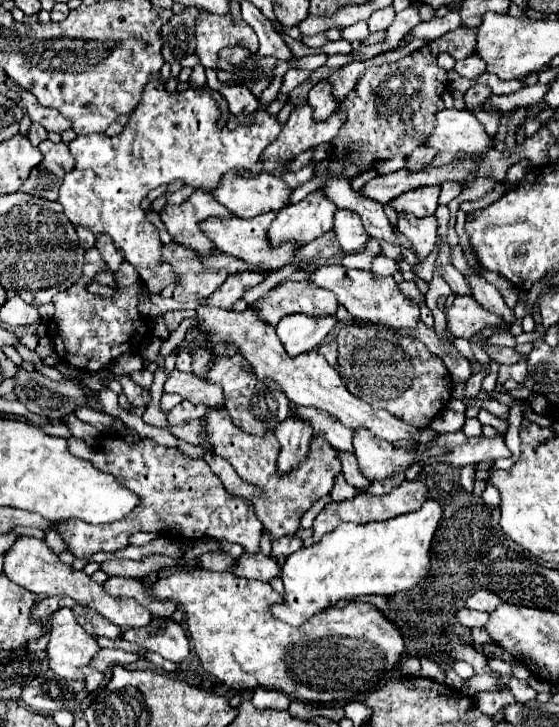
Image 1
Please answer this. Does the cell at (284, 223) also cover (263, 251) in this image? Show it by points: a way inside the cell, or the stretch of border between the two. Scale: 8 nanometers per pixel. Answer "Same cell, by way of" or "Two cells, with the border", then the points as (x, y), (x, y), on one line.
Two cells, with the border (277, 212), (277, 217), (268, 231), (270, 243), (276, 247), (285, 242), (303, 244)

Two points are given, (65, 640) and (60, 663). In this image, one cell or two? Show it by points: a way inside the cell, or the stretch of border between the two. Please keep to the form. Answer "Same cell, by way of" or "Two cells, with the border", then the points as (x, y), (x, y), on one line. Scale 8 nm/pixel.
Same cell, by way of (60, 650)

